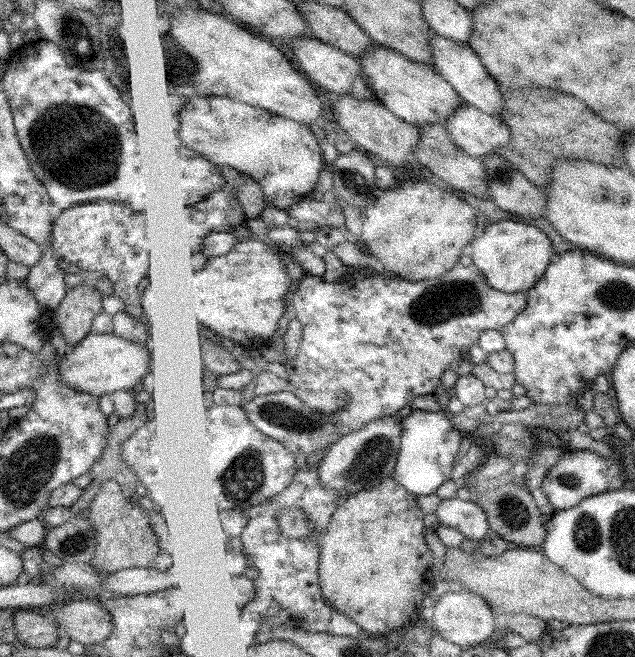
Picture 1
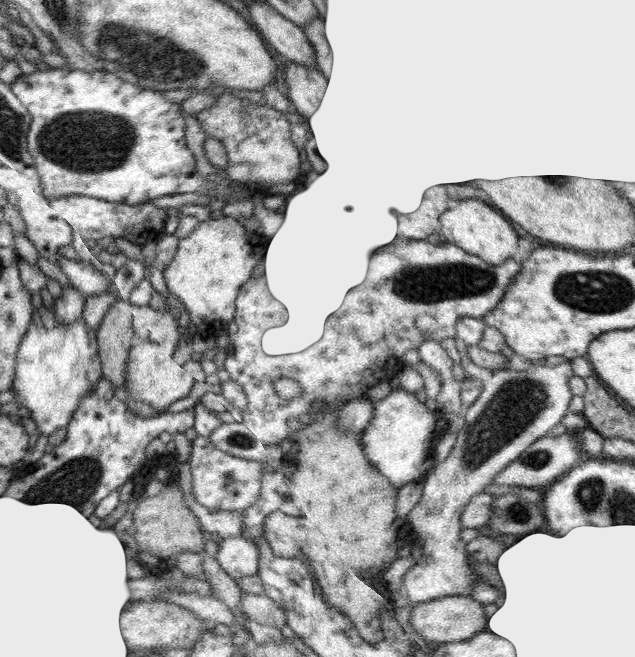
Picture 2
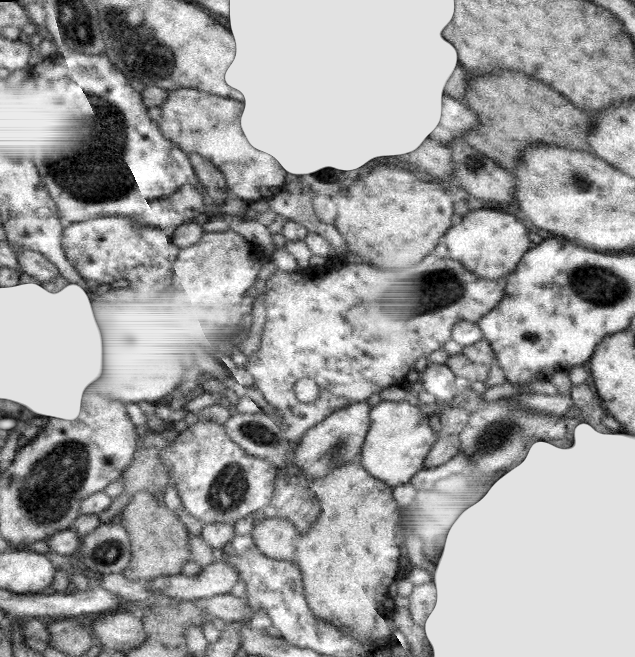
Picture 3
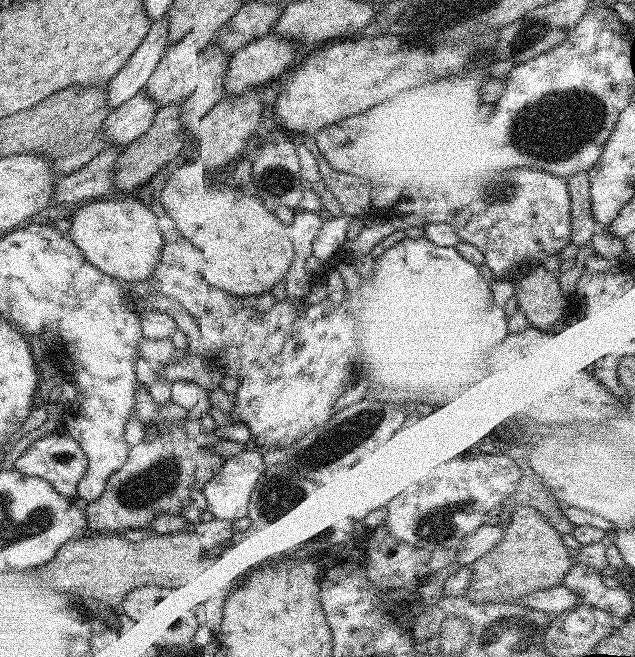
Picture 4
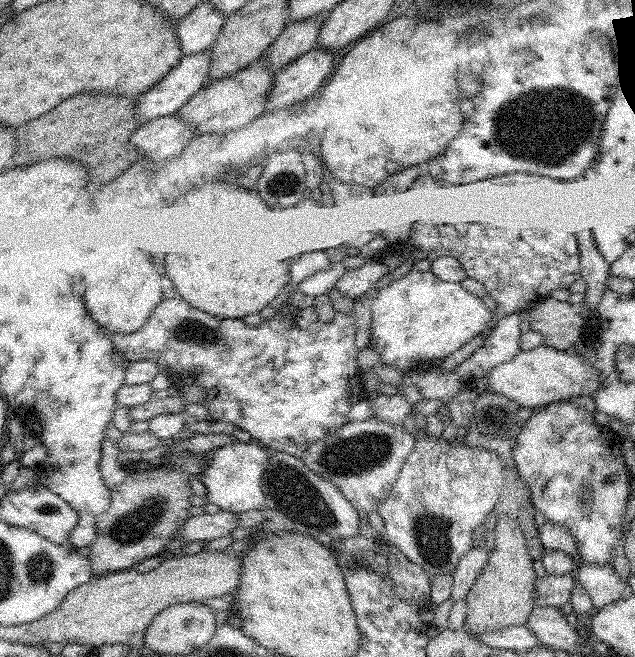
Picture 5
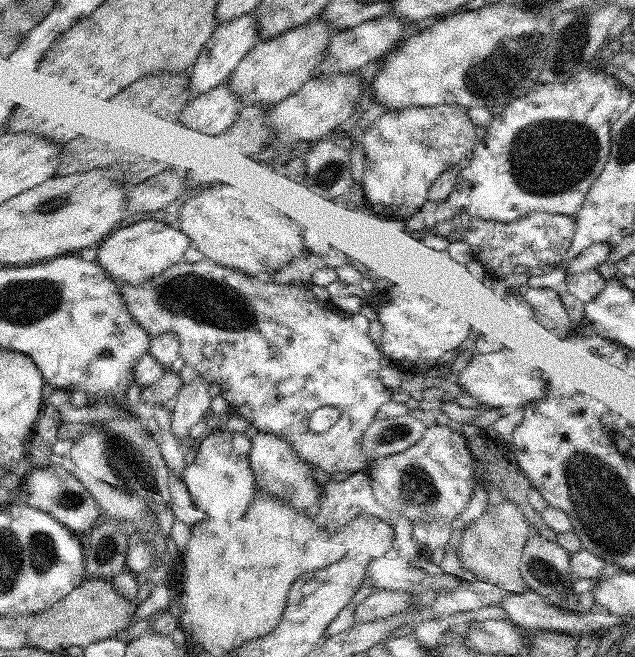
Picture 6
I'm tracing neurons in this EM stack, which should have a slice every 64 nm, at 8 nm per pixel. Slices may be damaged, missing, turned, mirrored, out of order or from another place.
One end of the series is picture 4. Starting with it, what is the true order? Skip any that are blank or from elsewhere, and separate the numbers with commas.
4, 5, 1, 3, 6, 2

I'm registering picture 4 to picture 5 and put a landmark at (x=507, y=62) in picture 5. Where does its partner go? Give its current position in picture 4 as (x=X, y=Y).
(x=530, y=66)

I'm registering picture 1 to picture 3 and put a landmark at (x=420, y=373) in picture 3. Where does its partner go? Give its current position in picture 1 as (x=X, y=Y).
(x=452, y=382)

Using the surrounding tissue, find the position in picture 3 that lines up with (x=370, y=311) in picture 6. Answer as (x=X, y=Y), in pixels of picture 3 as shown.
(x=269, y=268)

